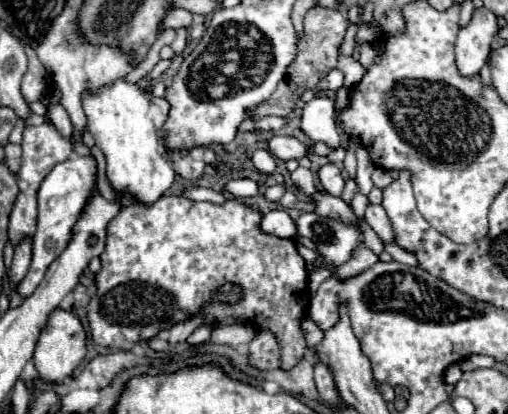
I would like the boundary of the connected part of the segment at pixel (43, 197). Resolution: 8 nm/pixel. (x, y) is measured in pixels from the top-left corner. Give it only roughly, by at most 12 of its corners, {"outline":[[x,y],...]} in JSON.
{"outline":[[73,155],[39,189],[33,261],[17,285],[31,297],[65,251],[87,201],[97,163]]}

